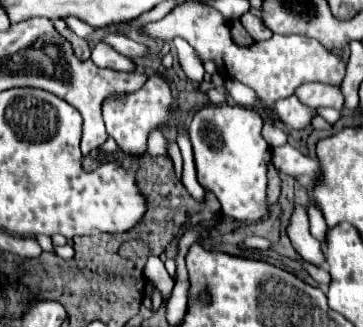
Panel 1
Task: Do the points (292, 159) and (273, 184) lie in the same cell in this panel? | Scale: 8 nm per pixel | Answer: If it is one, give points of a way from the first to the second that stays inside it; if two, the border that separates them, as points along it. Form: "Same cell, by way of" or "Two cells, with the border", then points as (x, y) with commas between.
Two cells, with the border (270, 162), (276, 167), (276, 170), (280, 174)

